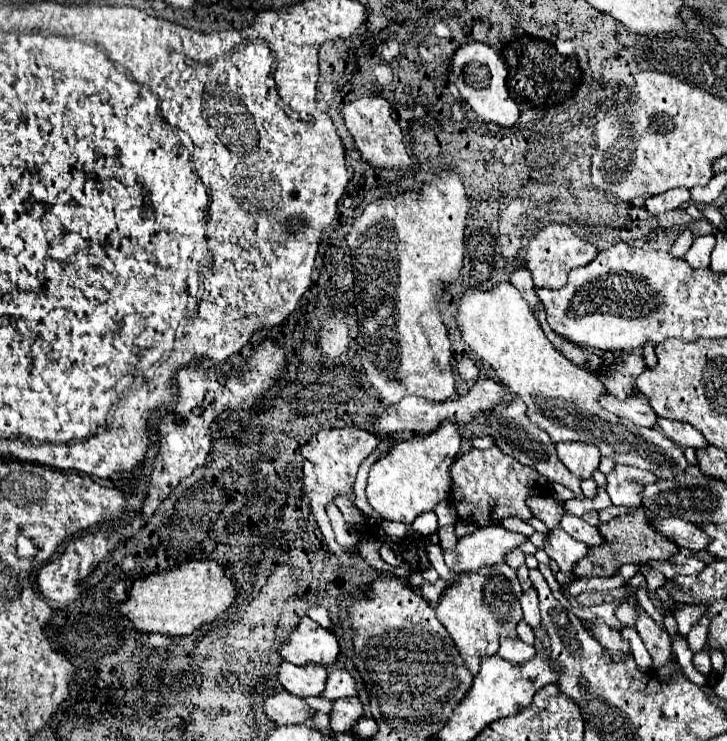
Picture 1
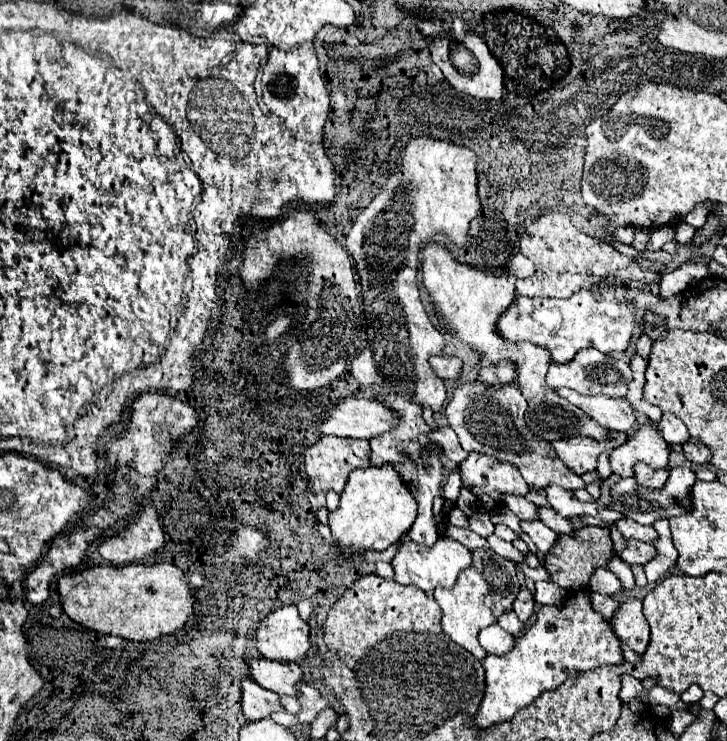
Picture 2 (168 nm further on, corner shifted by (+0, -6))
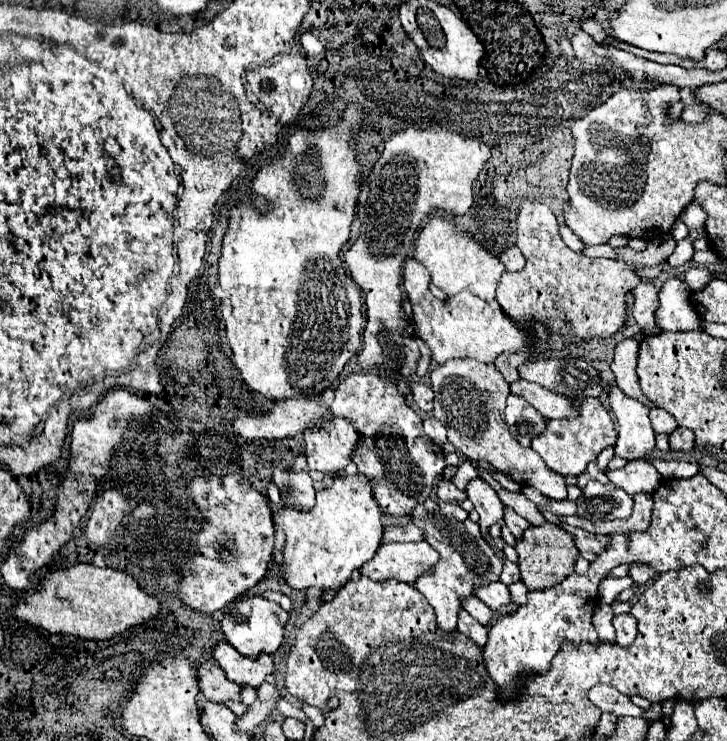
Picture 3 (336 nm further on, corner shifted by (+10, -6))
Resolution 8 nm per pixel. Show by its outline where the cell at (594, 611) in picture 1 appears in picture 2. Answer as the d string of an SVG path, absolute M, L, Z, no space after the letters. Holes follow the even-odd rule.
M629 598L629 600L621 602L619 608L615 610L613 618L609 620L609 624L611 624L611 630L615 632L615 636L621 642L625 642L631 650L635 650L637 654L647 650L649 624L641 610L641 600Z

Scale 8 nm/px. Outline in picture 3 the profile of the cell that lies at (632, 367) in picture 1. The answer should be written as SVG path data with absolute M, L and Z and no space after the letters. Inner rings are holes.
M537 358L521 364L517 372L519 378L541 384L551 392L559 392L569 398L597 398L603 392L597 370L579 358Z

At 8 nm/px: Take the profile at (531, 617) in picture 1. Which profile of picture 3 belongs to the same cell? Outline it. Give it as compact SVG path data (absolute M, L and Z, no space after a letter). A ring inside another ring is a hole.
M491 582L491 584L485 584L485 586L477 586L473 590L473 594L495 612L503 610L503 608L509 608L509 604L511 604L509 590L503 582Z

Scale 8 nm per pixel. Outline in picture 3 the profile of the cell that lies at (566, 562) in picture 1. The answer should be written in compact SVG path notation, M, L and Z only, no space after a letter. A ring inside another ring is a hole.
M505 506L503 520L505 520L505 526L511 530L511 534L513 534L515 538L517 538L517 536L521 536L521 532L525 532L525 528L529 528L529 526L531 526L525 518L521 518L513 508L507 508L507 506Z

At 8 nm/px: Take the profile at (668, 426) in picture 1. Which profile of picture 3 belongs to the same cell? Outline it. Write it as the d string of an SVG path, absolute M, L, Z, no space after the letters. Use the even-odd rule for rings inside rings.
M653 408L649 416L651 416L651 422L653 422L653 430L657 434L661 434L661 432L663 434L671 434L673 428L677 428L675 418L667 410L663 410L663 408Z

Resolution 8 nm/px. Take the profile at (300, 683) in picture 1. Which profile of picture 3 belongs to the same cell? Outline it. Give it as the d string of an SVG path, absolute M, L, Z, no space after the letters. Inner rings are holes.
M221 642L213 648L213 658L235 684L249 684L259 688L263 680L273 674L273 658L269 654L259 654L257 658L241 656L227 642Z

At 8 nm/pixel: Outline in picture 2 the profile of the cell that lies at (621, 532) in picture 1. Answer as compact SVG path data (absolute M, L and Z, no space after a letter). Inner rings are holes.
M585 526L575 530L575 536L559 536L559 544L555 544L555 552L545 556L545 568L551 574L551 580L565 588L567 592L577 592L587 588L589 578L597 568L607 568L613 558L613 540L611 530L605 526Z

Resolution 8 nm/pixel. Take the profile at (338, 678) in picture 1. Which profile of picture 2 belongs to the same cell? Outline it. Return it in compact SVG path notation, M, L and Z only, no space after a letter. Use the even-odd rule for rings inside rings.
M301 682L299 684L299 690L303 692L301 696L299 696L299 702L301 702L301 712L297 714L299 716L299 722L301 724L311 724L317 716L319 716L319 712L323 710L323 708L327 708L327 698L317 690L317 688L313 688L311 684L307 684L307 682Z

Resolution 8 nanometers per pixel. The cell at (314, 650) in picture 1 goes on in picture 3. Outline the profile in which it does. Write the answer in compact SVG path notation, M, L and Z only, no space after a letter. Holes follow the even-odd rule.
M243 596L241 600L233 602L229 608L231 612L225 612L225 618L221 620L221 630L225 640L243 656L257 656L261 652L273 654L283 642L283 630L287 624L289 614L279 606L273 604L261 596Z

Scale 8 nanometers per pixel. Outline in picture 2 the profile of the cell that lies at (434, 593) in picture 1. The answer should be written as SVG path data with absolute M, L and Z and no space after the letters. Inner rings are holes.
M441 538L433 548L423 548L415 542L405 542L401 550L391 560L395 568L395 582L413 584L423 592L433 592L435 588L451 588L463 568L473 566L473 552L451 538Z

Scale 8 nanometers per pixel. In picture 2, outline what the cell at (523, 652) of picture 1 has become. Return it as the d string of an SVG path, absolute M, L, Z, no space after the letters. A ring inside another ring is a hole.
M497 624L483 628L479 632L479 642L489 654L495 654L495 656L503 656L515 646L515 638L509 632L503 632L503 628Z

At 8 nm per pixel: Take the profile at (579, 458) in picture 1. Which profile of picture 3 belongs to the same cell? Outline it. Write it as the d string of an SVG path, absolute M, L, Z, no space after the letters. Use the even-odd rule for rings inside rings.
M577 398L577 416L575 418L559 418L547 420L545 430L531 440L531 448L543 458L549 470L561 476L579 476L585 472L587 464L599 456L601 450L613 446L617 440L615 424L605 410L605 406L597 398Z

